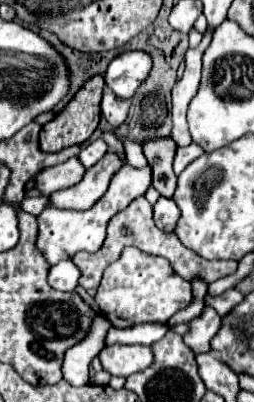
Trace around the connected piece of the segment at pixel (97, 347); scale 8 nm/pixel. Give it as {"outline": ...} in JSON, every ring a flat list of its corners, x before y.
{"outline":[[98,314,92,320,90,332,86,334,86,338,66,350,66,358,62,364,64,380,68,380,72,386,84,386,88,382,90,362,104,348,104,338,110,328,112,324,102,314]]}

